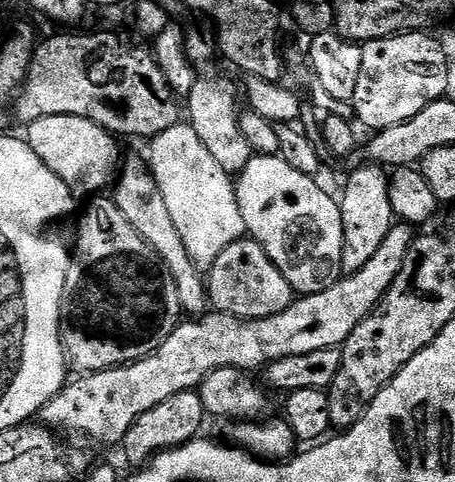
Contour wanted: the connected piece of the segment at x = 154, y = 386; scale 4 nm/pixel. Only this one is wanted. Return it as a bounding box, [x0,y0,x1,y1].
[37,225,413,444]

